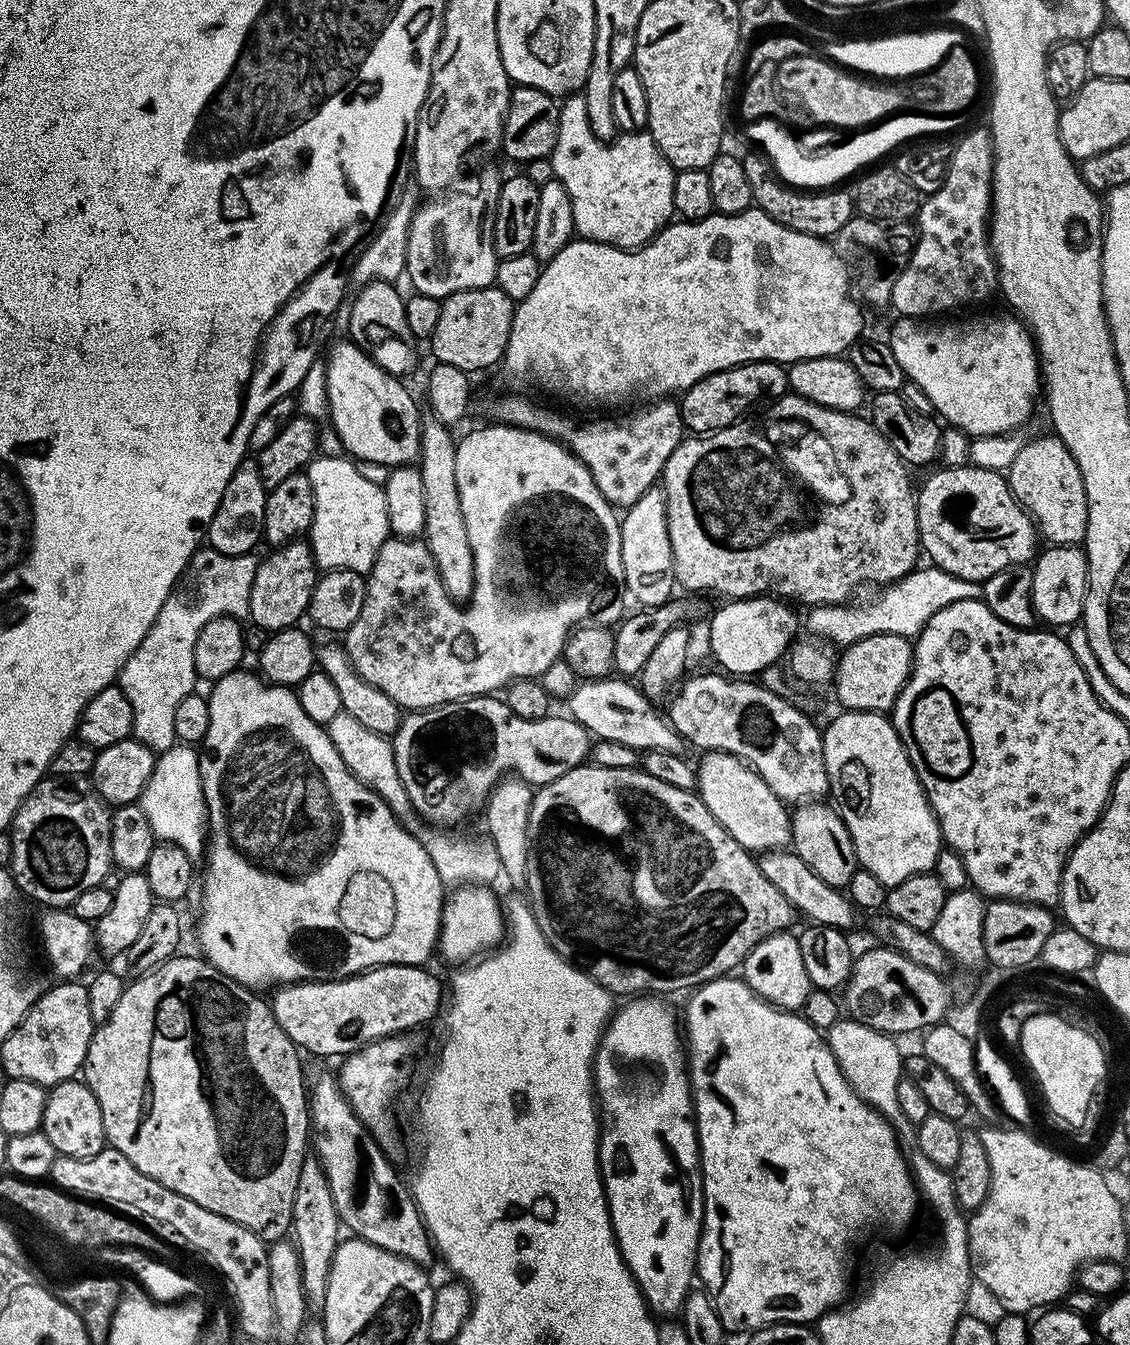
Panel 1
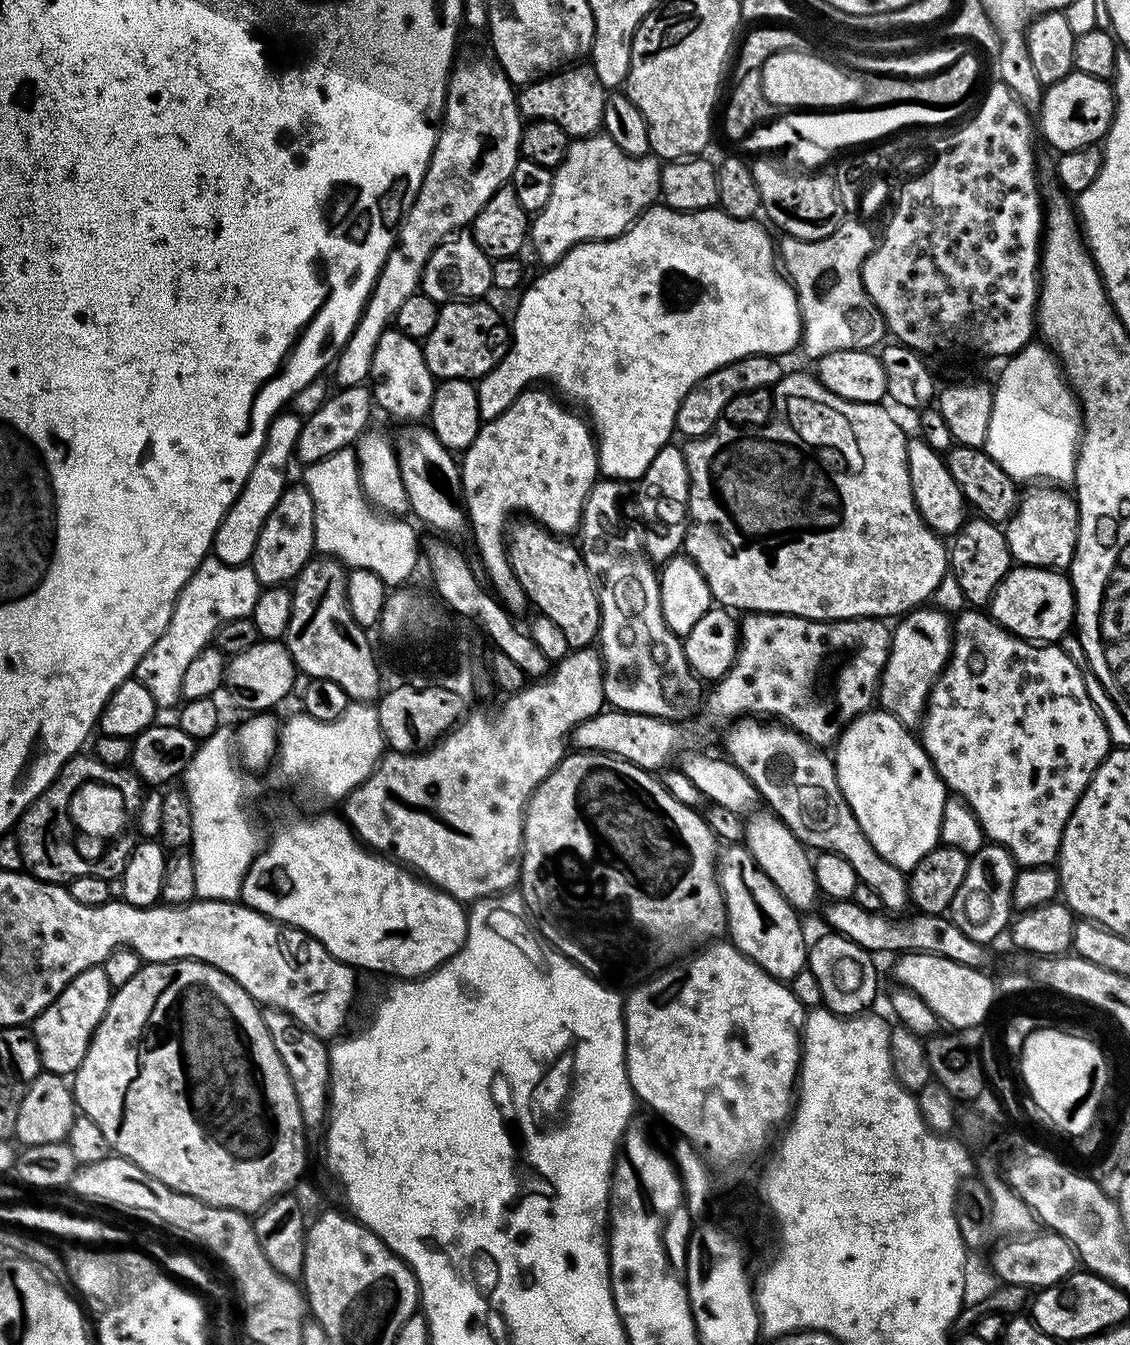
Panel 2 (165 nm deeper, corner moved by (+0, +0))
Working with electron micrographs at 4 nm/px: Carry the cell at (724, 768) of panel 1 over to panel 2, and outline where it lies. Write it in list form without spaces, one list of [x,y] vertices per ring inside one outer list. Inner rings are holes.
[[[753,815],[747,821],[743,839],[746,841],[748,851],[755,858],[759,868],[772,879],[777,890],[792,903],[793,908],[803,910],[810,907],[818,900],[818,889],[814,860],[809,849],[800,843],[800,839],[780,821],[779,816],[760,815]]]

